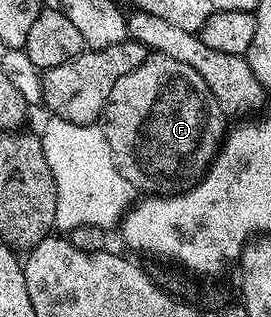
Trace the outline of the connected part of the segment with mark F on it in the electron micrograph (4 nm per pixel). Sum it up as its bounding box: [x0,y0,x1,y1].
[101,54,229,193]

